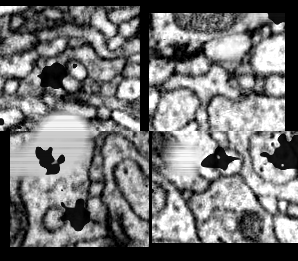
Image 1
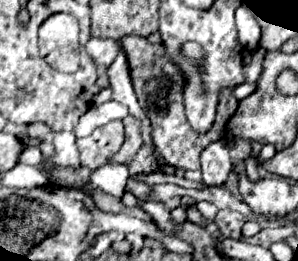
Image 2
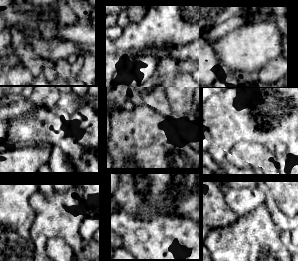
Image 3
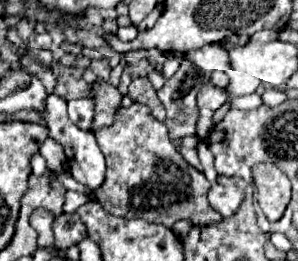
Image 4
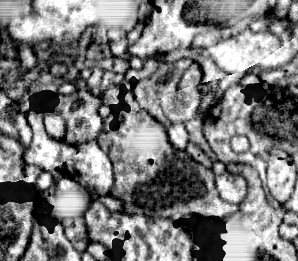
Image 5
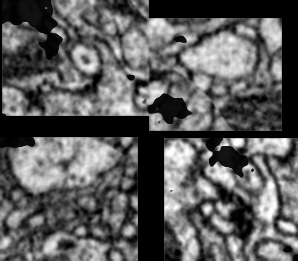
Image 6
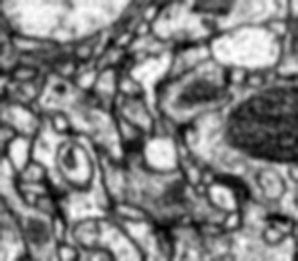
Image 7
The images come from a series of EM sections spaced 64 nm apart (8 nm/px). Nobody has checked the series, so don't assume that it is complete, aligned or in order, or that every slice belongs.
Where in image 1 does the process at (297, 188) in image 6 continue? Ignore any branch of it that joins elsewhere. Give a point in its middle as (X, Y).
(160, 150)

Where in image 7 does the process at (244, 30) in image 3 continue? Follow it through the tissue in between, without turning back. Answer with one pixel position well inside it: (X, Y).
(255, 49)

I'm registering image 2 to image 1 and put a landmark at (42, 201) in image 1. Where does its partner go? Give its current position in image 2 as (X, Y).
(290, 103)

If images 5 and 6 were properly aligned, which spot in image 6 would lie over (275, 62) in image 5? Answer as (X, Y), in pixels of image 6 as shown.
(237, 74)

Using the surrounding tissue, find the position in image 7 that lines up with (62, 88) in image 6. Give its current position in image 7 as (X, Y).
(198, 223)

